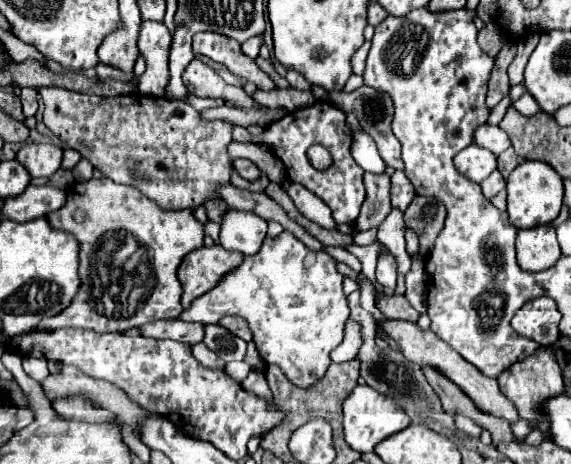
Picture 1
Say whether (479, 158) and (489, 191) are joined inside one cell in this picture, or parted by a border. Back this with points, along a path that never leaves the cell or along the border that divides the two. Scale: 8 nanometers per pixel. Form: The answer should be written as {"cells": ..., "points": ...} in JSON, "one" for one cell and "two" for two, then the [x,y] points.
{"cells":"two","points":[[479,183],[482,183],[482,180],[485,180],[493,171],[495,171],[495,169],[497,169]]}

